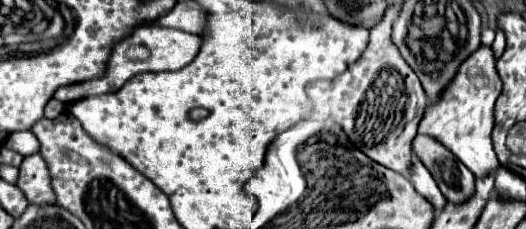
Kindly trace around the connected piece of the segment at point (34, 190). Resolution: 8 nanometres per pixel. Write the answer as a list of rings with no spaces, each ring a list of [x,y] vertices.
[[[31,154],[23,158],[19,166],[19,180],[17,186],[23,190],[29,202],[35,204],[53,204],[55,194],[49,184],[49,172],[47,164],[41,158],[41,154]]]

